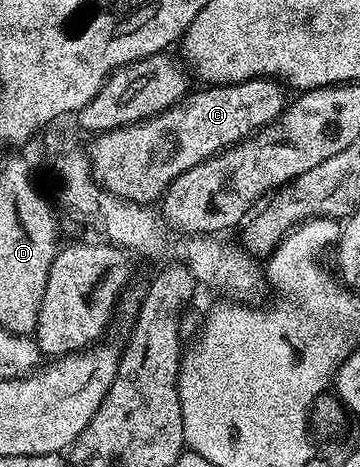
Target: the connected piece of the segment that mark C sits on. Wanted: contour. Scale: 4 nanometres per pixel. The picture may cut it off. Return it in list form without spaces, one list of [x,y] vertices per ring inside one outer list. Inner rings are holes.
[[[253,78],[240,84],[198,89],[202,90],[195,89],[178,105],[147,118],[145,122],[121,126],[107,134],[97,135],[90,148],[88,146],[88,155],[98,185],[109,194],[125,198],[127,202],[157,203],[170,189],[170,183],[174,178],[276,122],[288,102],[288,98],[282,95],[283,87],[273,78]]]

